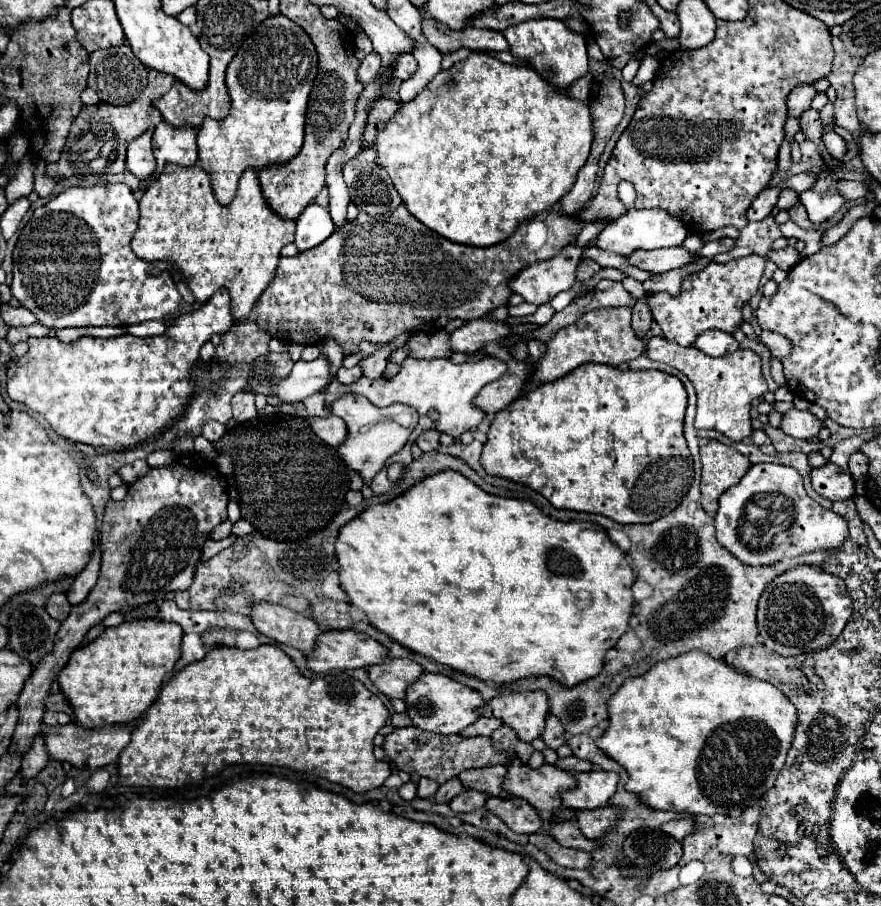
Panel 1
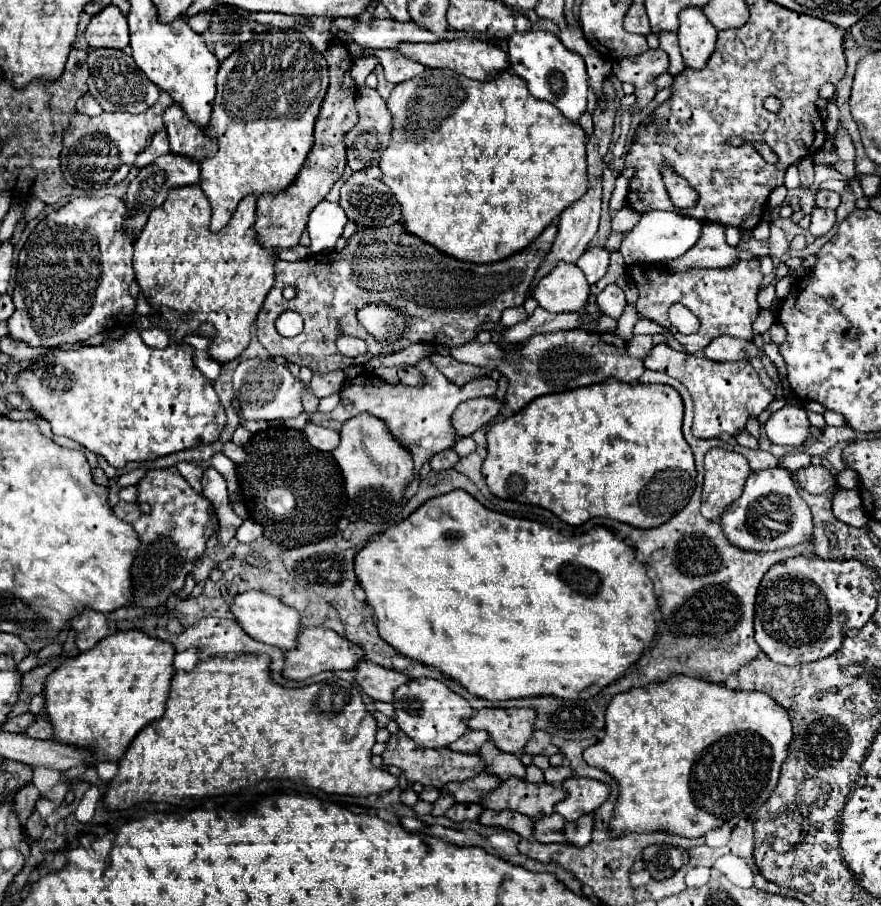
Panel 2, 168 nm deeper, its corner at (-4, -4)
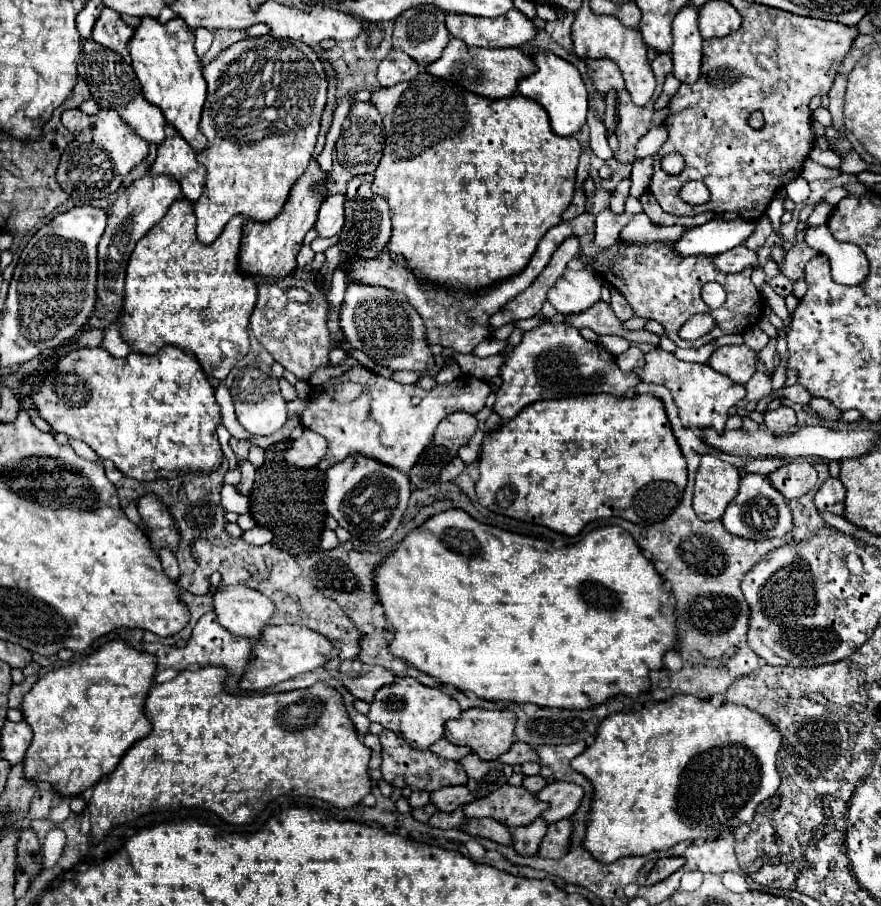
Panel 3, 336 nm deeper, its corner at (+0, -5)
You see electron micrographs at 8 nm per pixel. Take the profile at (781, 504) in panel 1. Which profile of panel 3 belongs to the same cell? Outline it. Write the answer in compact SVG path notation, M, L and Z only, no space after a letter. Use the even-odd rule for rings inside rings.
M744 474L736 502L732 502L732 506L728 506L728 510L724 512L722 524L730 534L738 538L750 538L750 540L784 538L788 532L792 532L792 514L786 498L772 486L768 476Z

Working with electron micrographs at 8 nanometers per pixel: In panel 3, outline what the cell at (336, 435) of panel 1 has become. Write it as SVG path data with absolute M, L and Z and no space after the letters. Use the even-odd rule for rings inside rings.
M304 430L304 434L298 440L294 440L290 450L286 452L286 462L290 466L300 466L300 468L316 466L320 458L326 454L326 450L328 450L328 442L324 436Z

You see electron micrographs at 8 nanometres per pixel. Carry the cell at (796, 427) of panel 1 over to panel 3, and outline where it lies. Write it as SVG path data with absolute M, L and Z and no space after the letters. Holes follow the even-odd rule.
M780 406L776 410L770 410L764 414L764 426L774 434L774 436L782 436L794 430L798 418L796 412L788 406Z

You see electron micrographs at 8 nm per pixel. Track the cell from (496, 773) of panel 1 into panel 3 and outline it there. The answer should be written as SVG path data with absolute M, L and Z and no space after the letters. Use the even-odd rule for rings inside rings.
M444 786L436 792L432 792L432 802L442 812L452 812L472 800L474 800L474 796L468 792L466 786Z

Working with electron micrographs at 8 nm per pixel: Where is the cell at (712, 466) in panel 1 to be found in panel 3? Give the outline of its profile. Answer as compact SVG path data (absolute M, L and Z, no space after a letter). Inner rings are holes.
M704 454L696 472L694 512L700 520L720 520L726 506L736 498L740 470L714 454Z

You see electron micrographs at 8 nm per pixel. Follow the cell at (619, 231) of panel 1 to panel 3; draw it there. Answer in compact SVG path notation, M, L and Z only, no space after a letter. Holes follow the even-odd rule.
M714 218L702 226L686 228L680 240L668 244L682 258L696 254L716 256L726 250L732 250L734 246L740 246L742 242L746 242L746 238L752 232L754 232L754 222L744 222L742 218L730 222Z

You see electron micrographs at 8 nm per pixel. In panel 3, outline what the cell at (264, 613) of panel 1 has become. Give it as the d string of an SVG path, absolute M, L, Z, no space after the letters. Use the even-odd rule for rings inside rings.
M238 584L216 590L214 612L220 624L232 634L260 640L276 614L276 606L268 596Z

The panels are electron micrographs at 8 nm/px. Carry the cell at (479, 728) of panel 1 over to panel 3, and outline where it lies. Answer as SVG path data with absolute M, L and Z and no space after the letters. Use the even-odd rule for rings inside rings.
M442 738L440 742L436 742L436 744L432 744L430 746L438 756L442 756L442 758L448 758L448 760L460 760L460 758L464 758L464 756L468 756L472 750L468 750L468 746L458 746L458 744L452 744L452 742L448 742L446 738Z

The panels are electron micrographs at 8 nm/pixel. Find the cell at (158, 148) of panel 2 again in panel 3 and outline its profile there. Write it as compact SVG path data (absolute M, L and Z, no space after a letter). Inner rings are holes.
M86 40L82 46L82 64L84 64L84 76L86 82L90 86L90 94L92 100L98 102L100 108L108 108L114 110L122 116L122 120L146 142L152 142L156 146L160 146L160 142L164 142L164 114L158 106L150 104L142 90L140 90L140 82L132 70L132 66L116 52L96 44L94 40Z

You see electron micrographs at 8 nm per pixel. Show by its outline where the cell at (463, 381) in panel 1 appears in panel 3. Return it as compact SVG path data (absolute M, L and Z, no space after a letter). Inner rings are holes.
M352 368L344 372L340 378L326 382L322 388L324 390L314 398L310 398L310 402L302 412L304 428L322 434L328 440L328 452L318 462L322 470L330 468L334 462L344 460L348 454L364 454L368 458L376 458L388 466L394 466L396 470L410 472L420 454L432 442L436 426L440 424L442 418L446 418L456 410L476 414L486 406L486 398L490 394L488 382L468 374L462 374L448 384L436 386L432 392L424 392L414 384L412 386L398 384L366 368ZM346 380L362 384L362 394L348 404L340 404L334 398L334 386ZM412 396L420 398L418 406L410 404Z

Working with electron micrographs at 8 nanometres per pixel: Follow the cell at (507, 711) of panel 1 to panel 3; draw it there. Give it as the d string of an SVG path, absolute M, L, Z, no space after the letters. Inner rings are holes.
M468 708L462 712L458 720L446 722L446 740L470 746L472 752L476 752L482 760L498 760L514 744L514 728L516 728L516 714L510 710Z

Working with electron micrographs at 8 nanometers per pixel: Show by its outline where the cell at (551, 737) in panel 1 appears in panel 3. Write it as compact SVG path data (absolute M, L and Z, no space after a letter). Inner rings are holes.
M514 742L512 744L512 748L506 752L506 754L502 754L500 756L500 762L504 762L504 764L524 764L524 762L538 762L540 760L540 756L536 754L536 750L530 746L530 744L526 744L526 742Z

